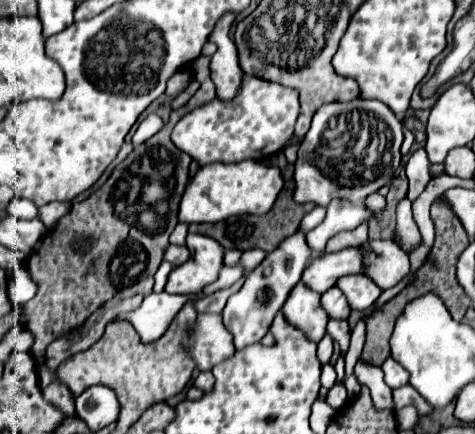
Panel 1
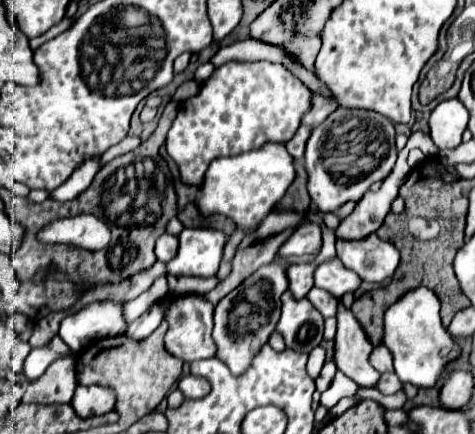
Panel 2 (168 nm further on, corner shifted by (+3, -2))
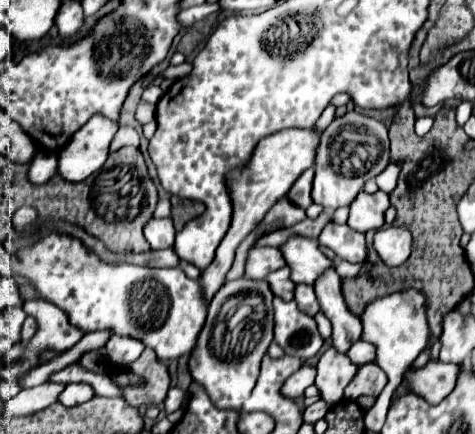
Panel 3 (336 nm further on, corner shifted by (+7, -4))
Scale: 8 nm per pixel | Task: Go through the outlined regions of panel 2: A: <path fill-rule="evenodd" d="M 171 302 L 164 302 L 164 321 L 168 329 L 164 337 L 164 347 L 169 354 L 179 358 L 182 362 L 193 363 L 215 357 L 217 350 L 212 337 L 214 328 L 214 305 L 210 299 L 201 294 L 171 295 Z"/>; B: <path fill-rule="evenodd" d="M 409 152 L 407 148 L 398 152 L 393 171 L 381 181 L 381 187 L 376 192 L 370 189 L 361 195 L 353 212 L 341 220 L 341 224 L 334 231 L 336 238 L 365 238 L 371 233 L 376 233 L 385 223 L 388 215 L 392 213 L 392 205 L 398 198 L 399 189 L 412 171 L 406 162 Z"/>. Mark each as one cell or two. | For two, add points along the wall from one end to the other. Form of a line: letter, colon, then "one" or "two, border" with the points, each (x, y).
A: one
B: one

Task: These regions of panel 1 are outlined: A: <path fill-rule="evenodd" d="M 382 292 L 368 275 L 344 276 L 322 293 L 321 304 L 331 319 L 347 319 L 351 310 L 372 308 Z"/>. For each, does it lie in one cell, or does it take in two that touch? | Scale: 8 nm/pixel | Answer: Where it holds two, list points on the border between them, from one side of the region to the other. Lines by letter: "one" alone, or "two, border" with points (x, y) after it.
A: two, border (335, 286), (344, 294), (351, 309)

